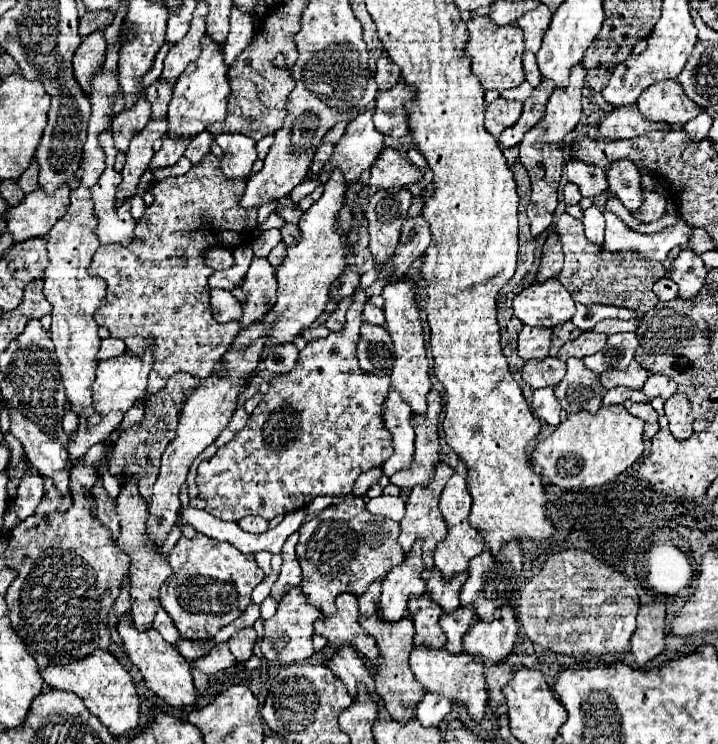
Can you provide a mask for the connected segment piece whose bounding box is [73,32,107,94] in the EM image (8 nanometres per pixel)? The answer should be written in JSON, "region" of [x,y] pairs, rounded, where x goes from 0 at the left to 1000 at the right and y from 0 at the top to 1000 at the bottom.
{"region":[[[130,43],[107,65],[104,78],[102,78],[102,89],[104,89],[102,99],[104,99],[104,108],[110,110],[116,126],[124,126],[127,99],[143,86],[146,67],[149,67],[149,59],[146,59],[146,51],[143,51],[143,43]]]}

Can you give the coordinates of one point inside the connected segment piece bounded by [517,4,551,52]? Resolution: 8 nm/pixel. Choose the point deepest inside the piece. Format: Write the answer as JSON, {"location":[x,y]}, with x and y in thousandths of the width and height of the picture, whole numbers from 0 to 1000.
{"location":[744,31]}

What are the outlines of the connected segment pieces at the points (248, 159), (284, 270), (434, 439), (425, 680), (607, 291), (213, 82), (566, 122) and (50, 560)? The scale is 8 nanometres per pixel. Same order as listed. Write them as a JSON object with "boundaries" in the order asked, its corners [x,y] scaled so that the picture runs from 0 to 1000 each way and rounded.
{"boundaries":[[[[299,183],[299,191],[311,199],[311,234],[316,239],[350,237],[350,223],[358,215],[355,188],[344,183]]],[[[464,228],[458,234],[458,242],[453,245],[453,258],[447,263],[444,272],[439,272],[419,293],[416,298],[416,312],[419,312],[419,323],[400,333],[400,344],[394,349],[394,355],[386,360],[386,409],[383,414],[369,422],[361,433],[350,435],[347,441],[336,444],[327,454],[327,460],[322,462],[322,468],[327,470],[338,470],[338,465],[350,462],[355,454],[366,452],[375,438],[377,438],[377,465],[380,462],[394,462],[394,460],[408,460],[416,446],[428,438],[433,438],[444,422],[453,417],[458,398],[461,398],[461,387],[472,384],[472,376],[478,371],[478,363],[483,360],[481,347],[481,328],[478,328],[478,317],[472,315],[469,306],[469,296],[472,296],[472,285],[481,277],[481,258],[483,258],[483,247],[478,239],[475,228]]],[[[600,524],[595,530],[592,562],[581,556],[572,559],[572,573],[578,578],[578,610],[575,621],[545,642],[550,653],[564,659],[581,651],[595,651],[600,645],[606,624],[611,621],[611,583],[609,583],[611,556],[614,556],[614,532],[609,524]]],[[[578,868],[572,874],[572,901],[578,911],[595,930],[617,933],[628,941],[639,941],[650,946],[653,962],[659,968],[670,968],[678,954],[678,919],[675,919],[675,895],[667,884],[656,884],[648,874],[639,879],[628,879],[620,871],[600,874],[597,868]]],[[[792,288],[779,290],[773,312],[781,320],[787,341],[787,358],[776,374],[795,392],[801,406],[868,411],[884,417],[890,425],[912,414],[918,403],[912,401],[912,392],[907,387],[912,376],[926,371],[926,360],[921,355],[898,358],[898,349],[884,347],[879,339],[845,339],[840,336],[840,331],[823,328],[812,315],[812,298]]],[[[286,46],[280,51],[280,75],[272,83],[272,91],[260,91],[241,118],[241,132],[233,151],[233,180],[238,185],[272,185],[272,180],[280,180],[291,167],[308,164],[316,156],[316,129],[322,118],[313,99],[316,91],[311,83],[311,65]]],[[[804,86],[795,94],[790,121],[776,118],[767,126],[767,132],[762,137],[759,159],[745,172],[740,172],[723,194],[723,215],[726,215],[726,220],[731,223],[731,228],[740,239],[740,272],[734,277],[734,290],[737,290],[740,315],[745,320],[753,312],[759,312],[770,298],[770,288],[773,288],[773,280],[776,280],[776,253],[779,253],[781,226],[784,226],[784,196],[781,196],[781,191],[806,167],[812,113],[815,113],[815,91],[809,86]]],[[[107,621],[102,629],[99,629],[99,642],[96,642],[96,653],[99,653],[99,664],[106,667],[102,669],[102,680],[93,685],[93,688],[82,690],[75,688],[68,692],[50,691],[49,694],[40,694],[35,702],[26,702],[15,718],[13,718],[13,734],[10,739],[21,739],[21,766],[24,766],[24,777],[21,777],[21,785],[24,785],[24,796],[21,796],[21,828],[26,828],[26,841],[21,841],[21,849],[35,860],[40,876],[46,876],[46,884],[52,887],[54,892],[54,901],[60,901],[60,895],[65,895],[68,890],[102,890],[107,884],[118,884],[124,876],[130,876],[132,871],[143,871],[149,874],[152,866],[155,866],[155,852],[152,852],[152,841],[149,841],[149,823],[152,817],[157,815],[160,804],[166,801],[169,796],[169,782],[171,777],[177,774],[177,766],[180,766],[180,747],[166,739],[166,734],[160,731],[160,726],[155,723],[155,715],[152,710],[146,710],[130,691],[127,685],[127,677],[118,669],[121,664],[127,664],[127,653],[132,653],[132,642],[135,640],[135,629],[130,624],[116,624],[116,621]]]]}

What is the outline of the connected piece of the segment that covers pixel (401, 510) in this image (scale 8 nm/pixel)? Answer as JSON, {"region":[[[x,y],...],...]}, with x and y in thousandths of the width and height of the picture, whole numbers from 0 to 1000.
{"region":[[[528,667],[528,669],[517,669],[511,675],[511,685],[517,691],[531,691],[531,694],[539,694],[550,702],[556,702],[564,691],[564,675],[558,667]]]}

